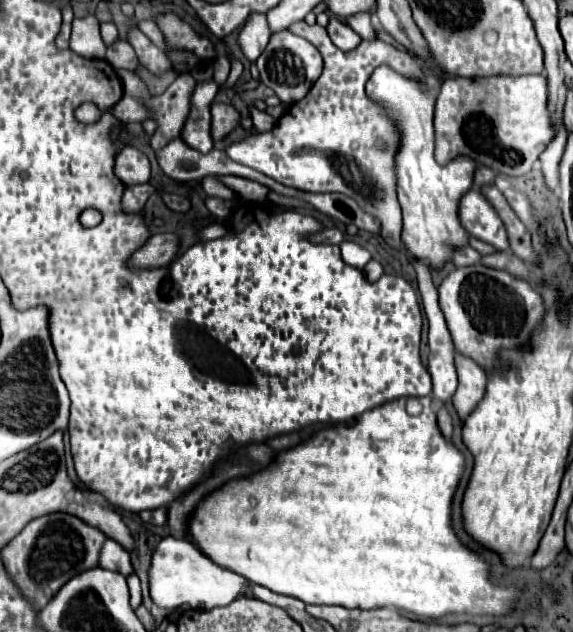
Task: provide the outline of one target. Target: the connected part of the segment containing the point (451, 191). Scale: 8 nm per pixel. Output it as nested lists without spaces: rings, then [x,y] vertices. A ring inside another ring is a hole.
[[[379,65],[367,81],[367,97],[377,103],[385,117],[399,131],[399,149],[393,157],[393,173],[397,179],[397,197],[403,209],[401,241],[419,259],[427,259],[433,267],[449,261],[455,247],[467,245],[467,233],[457,219],[459,197],[471,189],[475,161],[455,157],[447,165],[435,161],[433,149],[433,105],[435,89],[409,81],[389,65]]]

